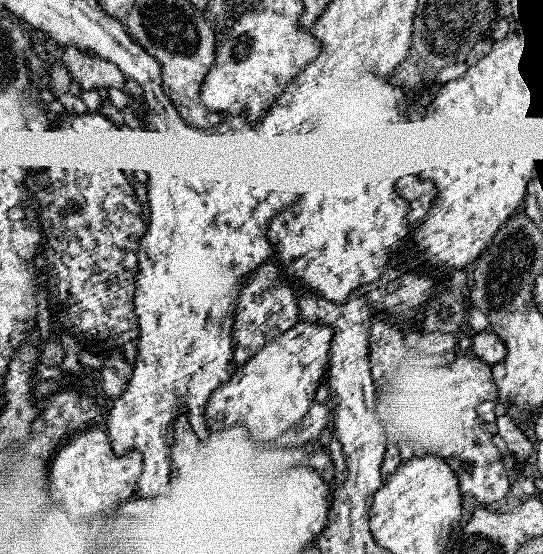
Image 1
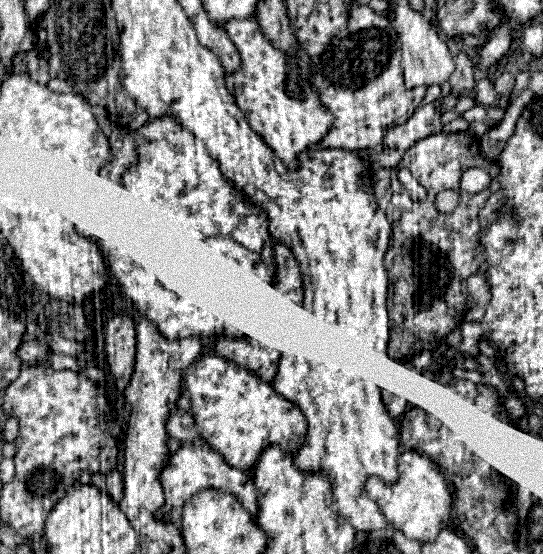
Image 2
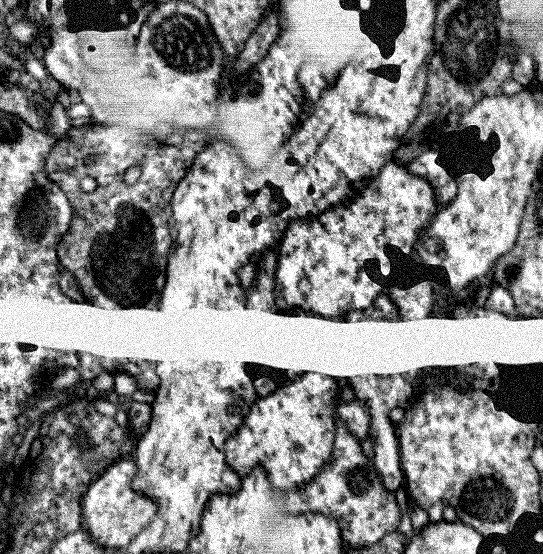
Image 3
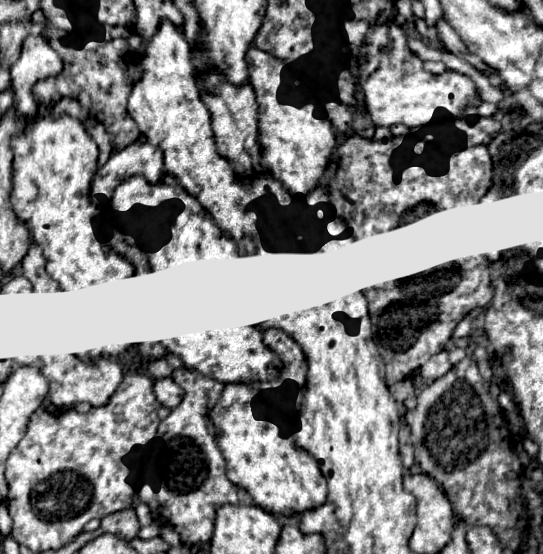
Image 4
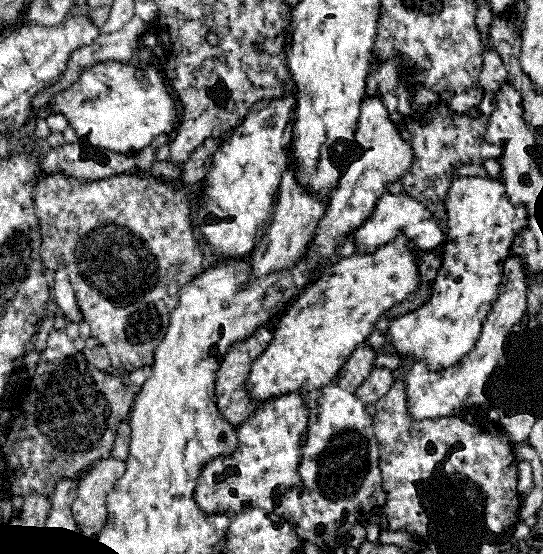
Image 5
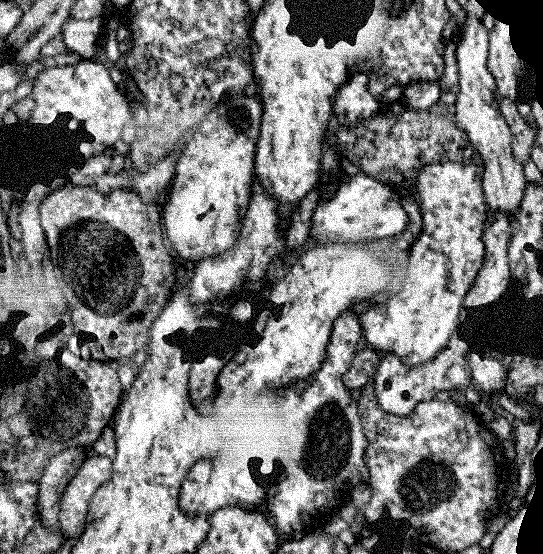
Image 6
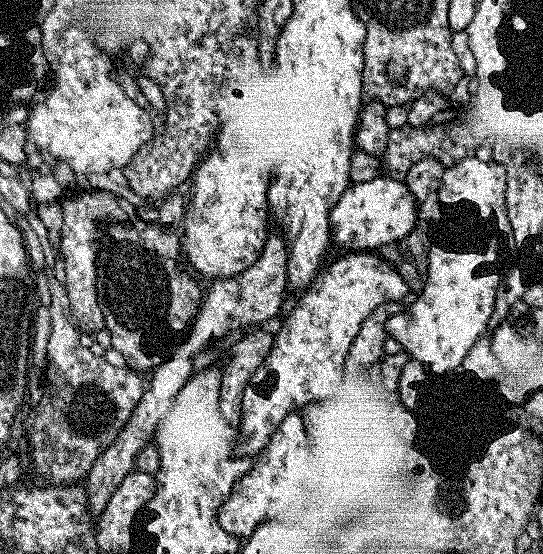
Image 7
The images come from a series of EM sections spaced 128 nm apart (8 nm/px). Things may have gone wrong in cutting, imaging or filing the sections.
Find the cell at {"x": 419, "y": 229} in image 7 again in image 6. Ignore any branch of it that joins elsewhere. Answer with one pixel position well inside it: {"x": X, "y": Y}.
{"x": 394, "y": 252}

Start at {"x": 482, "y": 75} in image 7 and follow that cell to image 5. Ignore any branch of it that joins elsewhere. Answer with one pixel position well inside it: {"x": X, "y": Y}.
{"x": 540, "y": 245}

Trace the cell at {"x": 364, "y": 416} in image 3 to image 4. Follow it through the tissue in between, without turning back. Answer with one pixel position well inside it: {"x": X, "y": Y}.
{"x": 167, "y": 394}

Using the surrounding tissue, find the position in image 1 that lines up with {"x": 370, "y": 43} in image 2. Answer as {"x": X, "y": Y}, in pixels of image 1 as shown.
{"x": 152, "y": 9}

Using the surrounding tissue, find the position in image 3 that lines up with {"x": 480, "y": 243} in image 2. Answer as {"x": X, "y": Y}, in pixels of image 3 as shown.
{"x": 67, "y": 228}

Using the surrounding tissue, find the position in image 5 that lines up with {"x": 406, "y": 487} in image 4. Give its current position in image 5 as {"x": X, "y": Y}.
{"x": 118, "y": 464}

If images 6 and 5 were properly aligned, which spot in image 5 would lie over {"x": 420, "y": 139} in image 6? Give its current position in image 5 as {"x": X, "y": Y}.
{"x": 448, "y": 158}

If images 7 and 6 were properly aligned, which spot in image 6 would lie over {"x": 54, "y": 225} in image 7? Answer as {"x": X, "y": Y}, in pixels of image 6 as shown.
{"x": 28, "y": 211}

